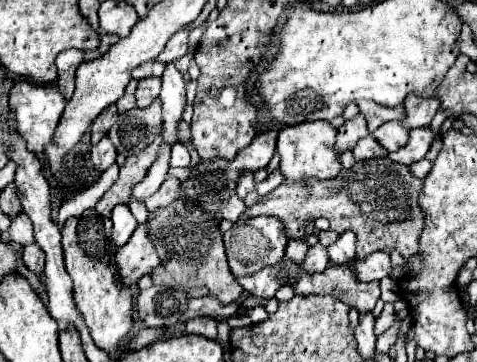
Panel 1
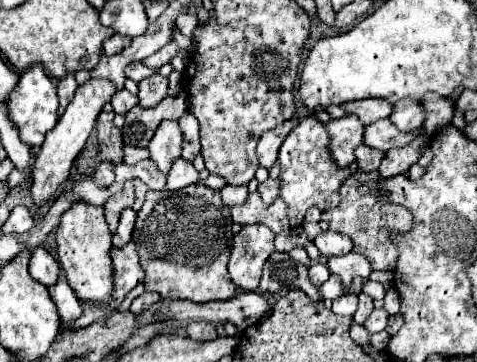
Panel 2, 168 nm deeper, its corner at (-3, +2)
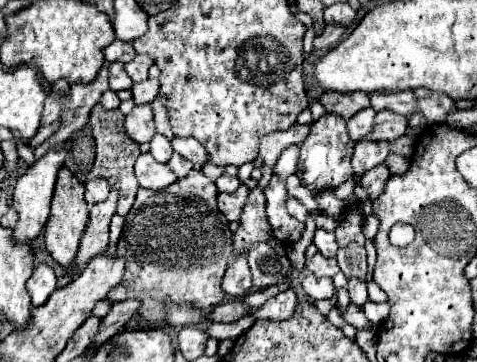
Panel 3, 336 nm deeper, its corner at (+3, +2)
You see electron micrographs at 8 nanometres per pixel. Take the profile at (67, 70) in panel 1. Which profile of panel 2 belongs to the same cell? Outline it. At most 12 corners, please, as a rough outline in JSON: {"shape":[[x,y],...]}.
{"shape":[[69,71],[65,79],[59,81],[59,115],[73,99],[77,89],[75,71]]}

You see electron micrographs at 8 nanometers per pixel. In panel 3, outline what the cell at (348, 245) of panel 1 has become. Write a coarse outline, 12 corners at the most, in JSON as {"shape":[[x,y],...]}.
{"shape":[[325,229],[315,231],[313,243],[325,257],[335,257],[339,245]]}

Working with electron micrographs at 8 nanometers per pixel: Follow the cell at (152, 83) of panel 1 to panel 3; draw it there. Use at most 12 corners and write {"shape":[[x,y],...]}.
{"shape":[[145,79],[131,87],[135,105],[157,97],[159,81]]}

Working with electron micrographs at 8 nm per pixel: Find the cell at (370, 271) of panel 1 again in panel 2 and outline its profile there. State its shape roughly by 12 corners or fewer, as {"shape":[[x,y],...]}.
{"shape":[[357,251],[331,257],[329,271],[349,289],[355,277],[367,279],[371,261]]}

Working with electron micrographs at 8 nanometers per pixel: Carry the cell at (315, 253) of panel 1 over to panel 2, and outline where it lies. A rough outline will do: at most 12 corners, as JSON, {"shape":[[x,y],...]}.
{"shape":[[323,263],[309,267],[309,279],[315,287],[329,279],[329,269]]}

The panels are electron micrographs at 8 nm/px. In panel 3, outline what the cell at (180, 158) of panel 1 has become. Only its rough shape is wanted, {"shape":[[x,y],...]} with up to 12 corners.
{"shape":[[175,137],[171,141],[181,157],[203,167],[209,155],[195,139]]}

